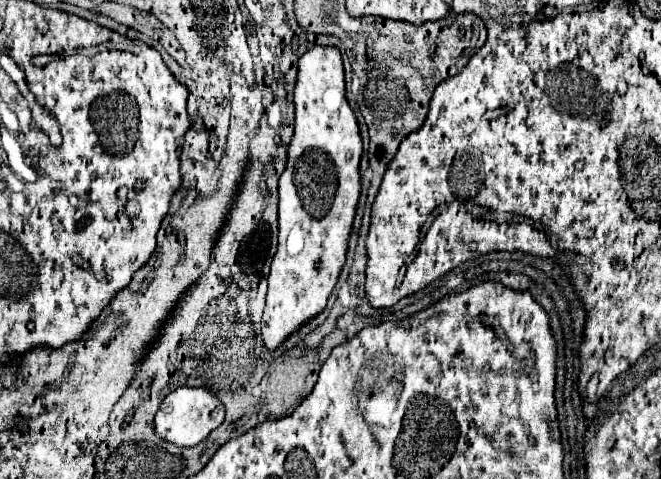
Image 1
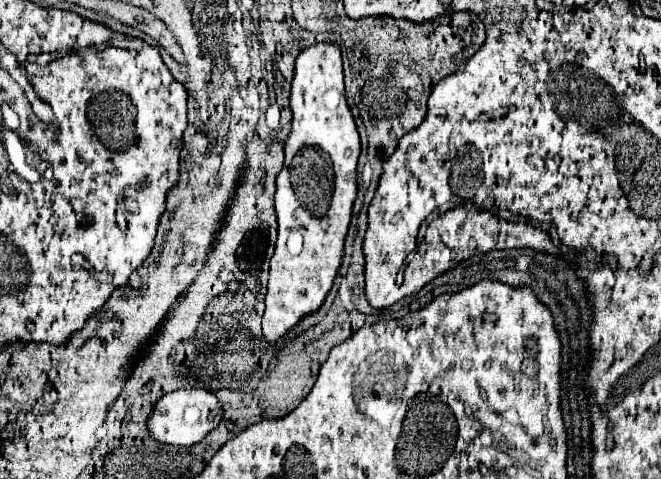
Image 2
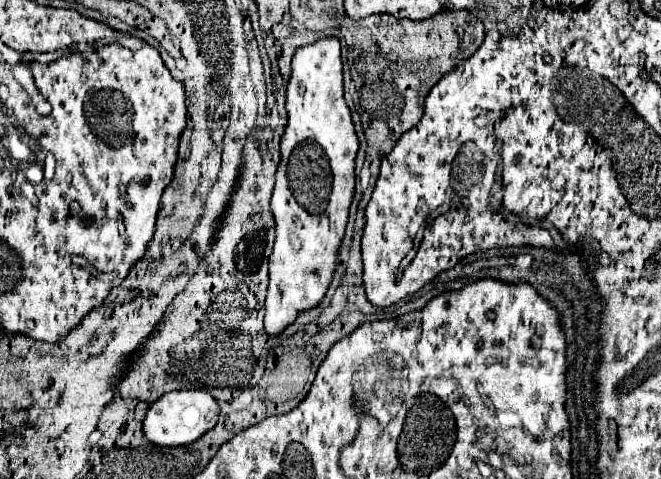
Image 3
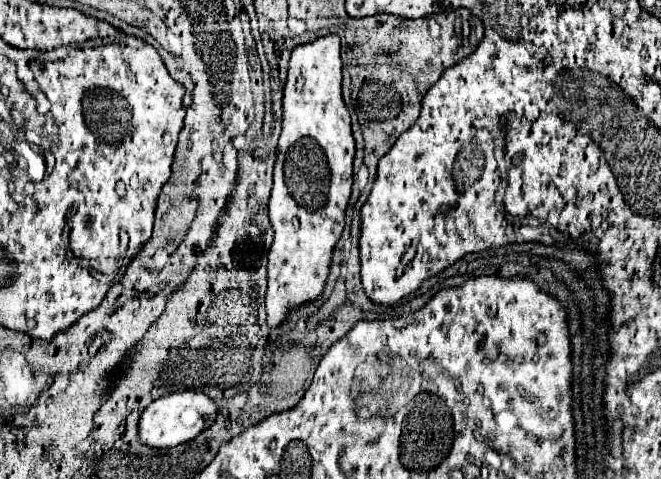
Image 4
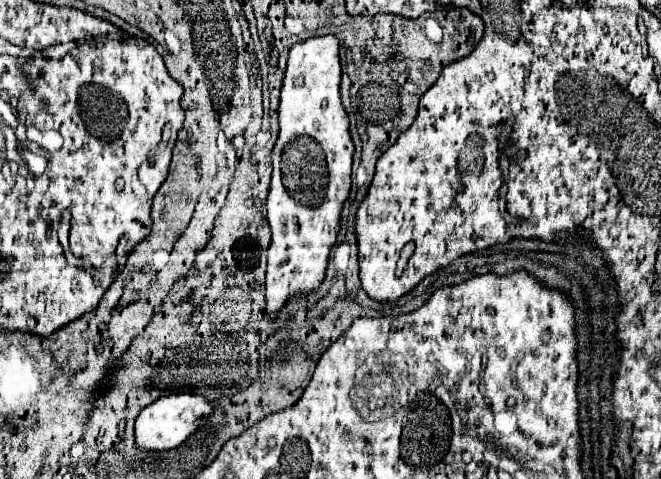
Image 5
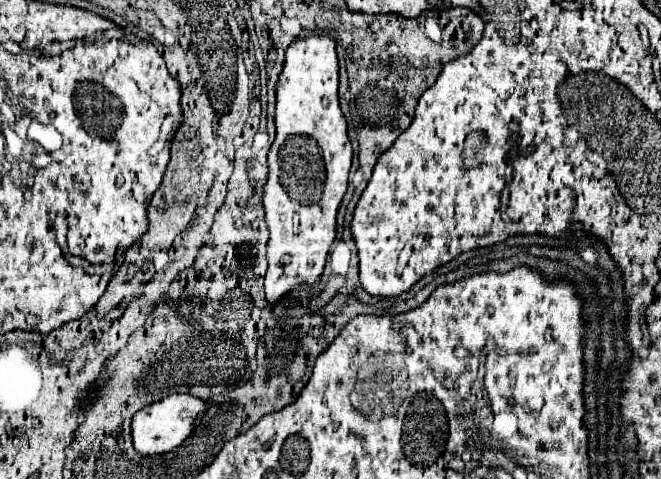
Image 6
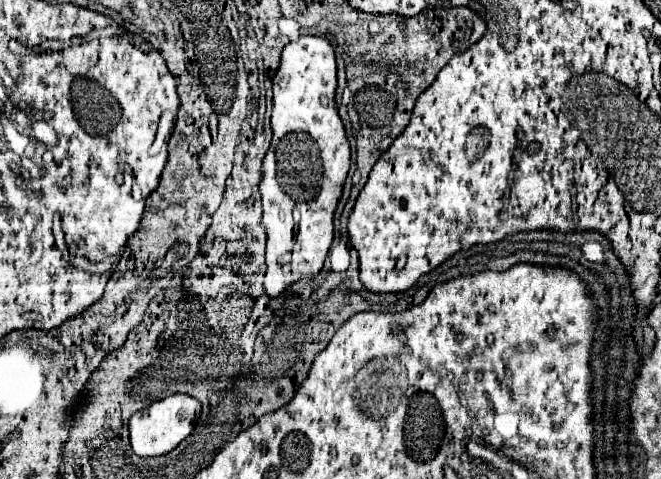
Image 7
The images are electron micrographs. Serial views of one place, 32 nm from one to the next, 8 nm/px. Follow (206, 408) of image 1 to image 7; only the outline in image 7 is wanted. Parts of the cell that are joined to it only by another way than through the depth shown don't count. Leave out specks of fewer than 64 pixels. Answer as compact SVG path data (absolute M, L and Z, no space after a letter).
M172 394L152 402L148 408L130 418L130 444L138 456L160 456L172 452L192 430L202 412L202 404L188 394Z

